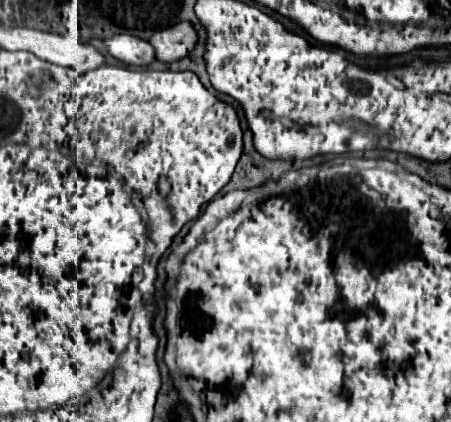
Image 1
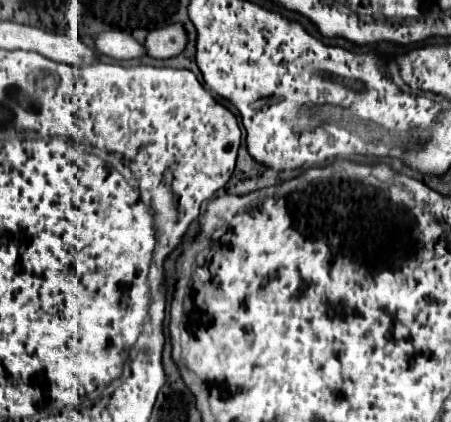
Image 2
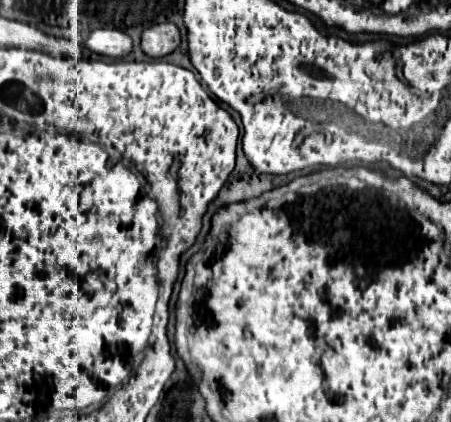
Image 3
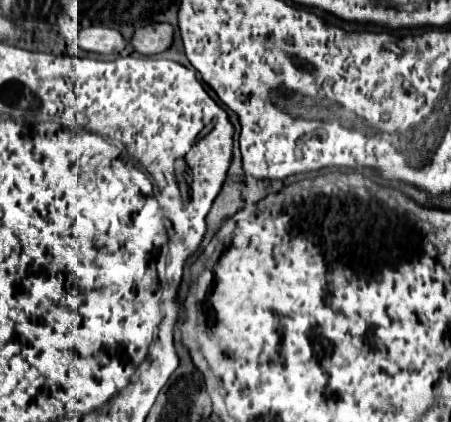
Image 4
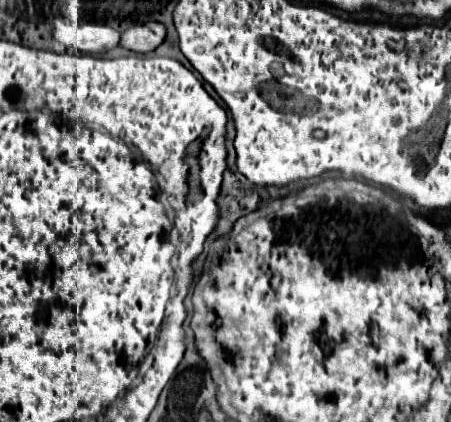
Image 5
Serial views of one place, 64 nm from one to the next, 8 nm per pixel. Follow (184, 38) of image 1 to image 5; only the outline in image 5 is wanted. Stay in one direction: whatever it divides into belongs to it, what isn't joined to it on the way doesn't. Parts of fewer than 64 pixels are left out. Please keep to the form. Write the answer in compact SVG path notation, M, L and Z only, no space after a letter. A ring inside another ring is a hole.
M146 22L146 24L136 24L122 32L120 36L120 46L128 48L138 54L152 52L166 36L166 28L160 22Z

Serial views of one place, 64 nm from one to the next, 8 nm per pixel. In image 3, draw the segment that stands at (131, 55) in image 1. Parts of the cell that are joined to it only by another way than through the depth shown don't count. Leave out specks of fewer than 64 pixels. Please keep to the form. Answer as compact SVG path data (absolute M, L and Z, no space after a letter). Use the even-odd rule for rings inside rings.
M100 28L100 30L92 30L88 34L88 38L84 40L84 46L90 52L120 58L132 50L132 40L130 40L130 36L126 36L124 32L120 32L116 28Z

